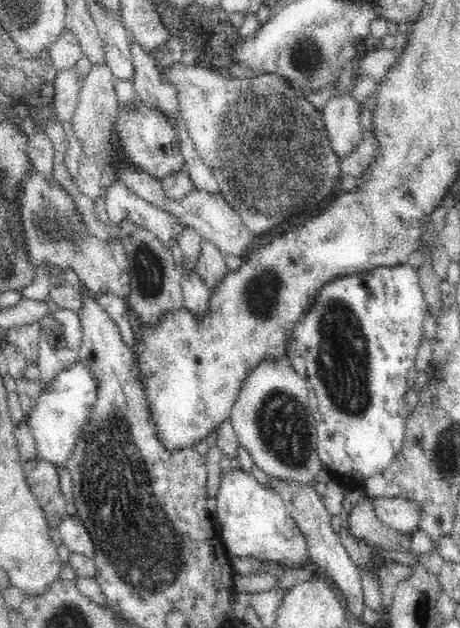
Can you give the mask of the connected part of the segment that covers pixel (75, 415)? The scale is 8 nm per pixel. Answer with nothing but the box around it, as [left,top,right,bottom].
[25,361,96,470]

